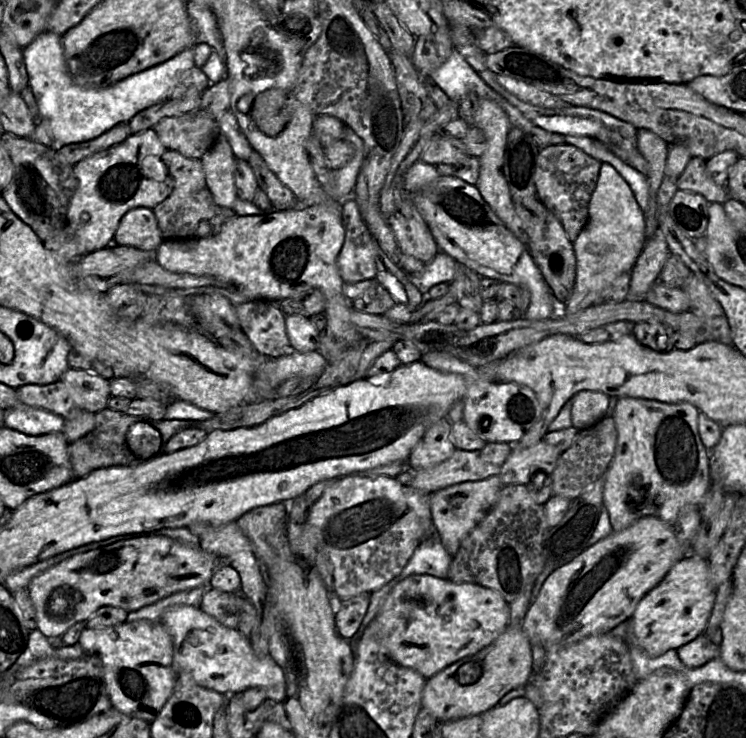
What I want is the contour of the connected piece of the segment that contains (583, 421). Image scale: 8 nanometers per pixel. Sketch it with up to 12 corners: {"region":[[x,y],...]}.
{"region":[[608,395],[572,397],[571,422],[583,430],[606,416]]}

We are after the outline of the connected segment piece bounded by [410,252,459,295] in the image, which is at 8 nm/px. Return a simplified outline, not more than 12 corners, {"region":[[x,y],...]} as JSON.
{"region":[[444,252],[411,275],[411,283],[427,295],[436,284],[450,283],[459,267]]}

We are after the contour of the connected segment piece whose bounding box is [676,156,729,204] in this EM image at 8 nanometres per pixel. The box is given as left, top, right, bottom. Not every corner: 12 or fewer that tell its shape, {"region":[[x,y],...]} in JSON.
{"region":[[692,157],[676,181],[677,190],[723,204],[726,186],[716,184],[706,161]]}

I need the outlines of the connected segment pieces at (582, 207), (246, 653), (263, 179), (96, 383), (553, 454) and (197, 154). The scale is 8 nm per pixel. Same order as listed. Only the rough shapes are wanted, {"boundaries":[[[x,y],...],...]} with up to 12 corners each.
{"boundaries":[[[540,148],[536,193],[571,243],[587,222],[601,162]],[[193,605],[160,622],[178,672],[231,696],[283,702],[286,682],[249,639]],[[257,151],[247,162],[274,210],[293,209],[295,194],[269,169]],[[69,367],[63,381],[76,408],[107,407],[110,381]],[[542,440],[514,447],[498,476],[503,484],[527,485],[550,475],[559,451]],[[202,110],[162,118],[166,150],[200,159],[214,144],[216,120]]]}

